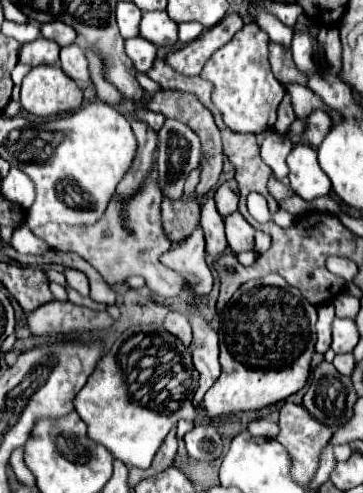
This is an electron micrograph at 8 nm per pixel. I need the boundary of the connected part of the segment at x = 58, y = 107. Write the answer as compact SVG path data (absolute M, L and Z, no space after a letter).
M38 65L22 81L22 107L38 117L54 117L82 105L82 91L60 65Z

